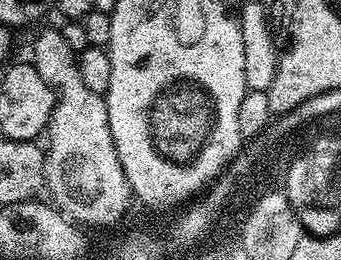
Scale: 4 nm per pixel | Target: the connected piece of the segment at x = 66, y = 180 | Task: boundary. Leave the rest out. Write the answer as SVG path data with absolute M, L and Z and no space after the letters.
M57 27L35 38L32 63L40 78L48 82L55 94L48 129L50 148L48 144L45 149L44 188L47 193L50 191L49 199L75 225L90 229L110 228L120 223L132 205L132 193L112 142L105 96L88 90L88 85L80 79L77 55L67 45Z

